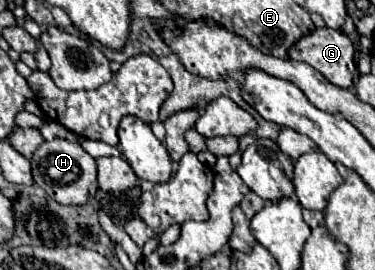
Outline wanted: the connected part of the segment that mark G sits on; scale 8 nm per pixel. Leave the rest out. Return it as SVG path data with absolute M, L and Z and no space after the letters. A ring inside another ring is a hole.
M328 26L324 28L314 28L310 34L302 36L290 50L288 56L292 60L302 60L306 64L310 64L312 68L316 68L326 80L330 80L332 84L340 86L340 88L352 88L354 84L354 76L358 74L356 70L356 62L354 62L354 44L350 42L350 38L340 32L340 30L332 30Z

